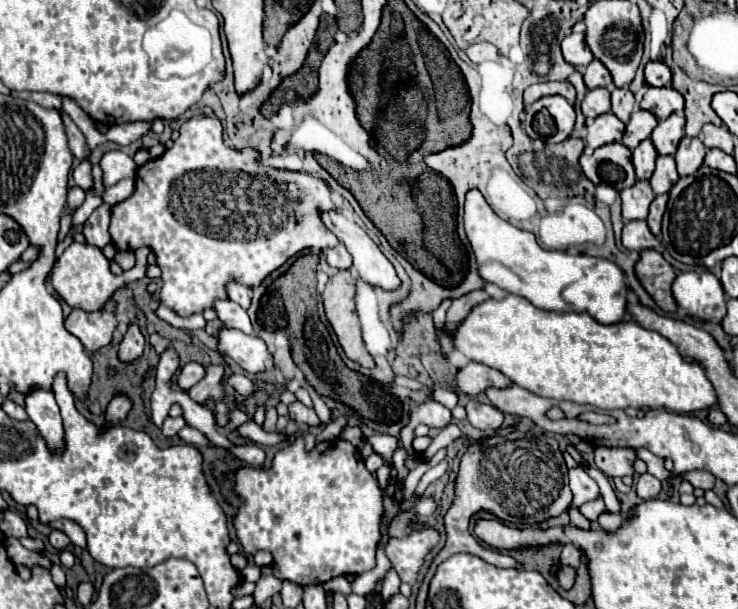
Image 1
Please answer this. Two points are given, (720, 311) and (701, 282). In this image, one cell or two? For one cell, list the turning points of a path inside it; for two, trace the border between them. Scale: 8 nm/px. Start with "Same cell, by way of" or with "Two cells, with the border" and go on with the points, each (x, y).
Same cell, by way of (718, 299)

